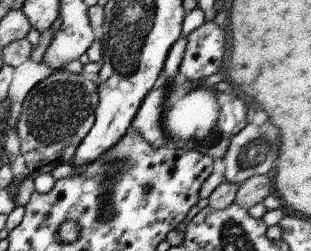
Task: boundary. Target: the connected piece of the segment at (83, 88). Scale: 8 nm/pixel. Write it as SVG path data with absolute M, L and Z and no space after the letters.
M57 70L36 84L19 106L20 120L16 134L26 168L33 176L52 172L58 164L72 164L76 149L88 134L95 121L99 103L98 83L85 78L82 73Z

